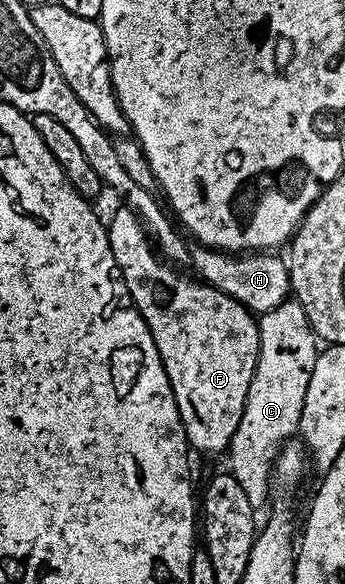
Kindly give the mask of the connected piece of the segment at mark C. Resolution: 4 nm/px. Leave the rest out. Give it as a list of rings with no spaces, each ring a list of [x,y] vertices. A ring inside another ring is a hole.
[[[286,301],[260,316],[259,357],[251,385],[247,389],[247,401],[243,405],[243,417],[239,417],[239,429],[231,437],[227,448],[228,470],[243,485],[247,501],[255,509],[268,504],[269,479],[274,478],[275,464],[282,447],[298,434],[297,426],[303,413],[303,397],[307,397],[307,381],[315,369],[319,354],[319,340],[307,321],[307,313],[295,301]]]

